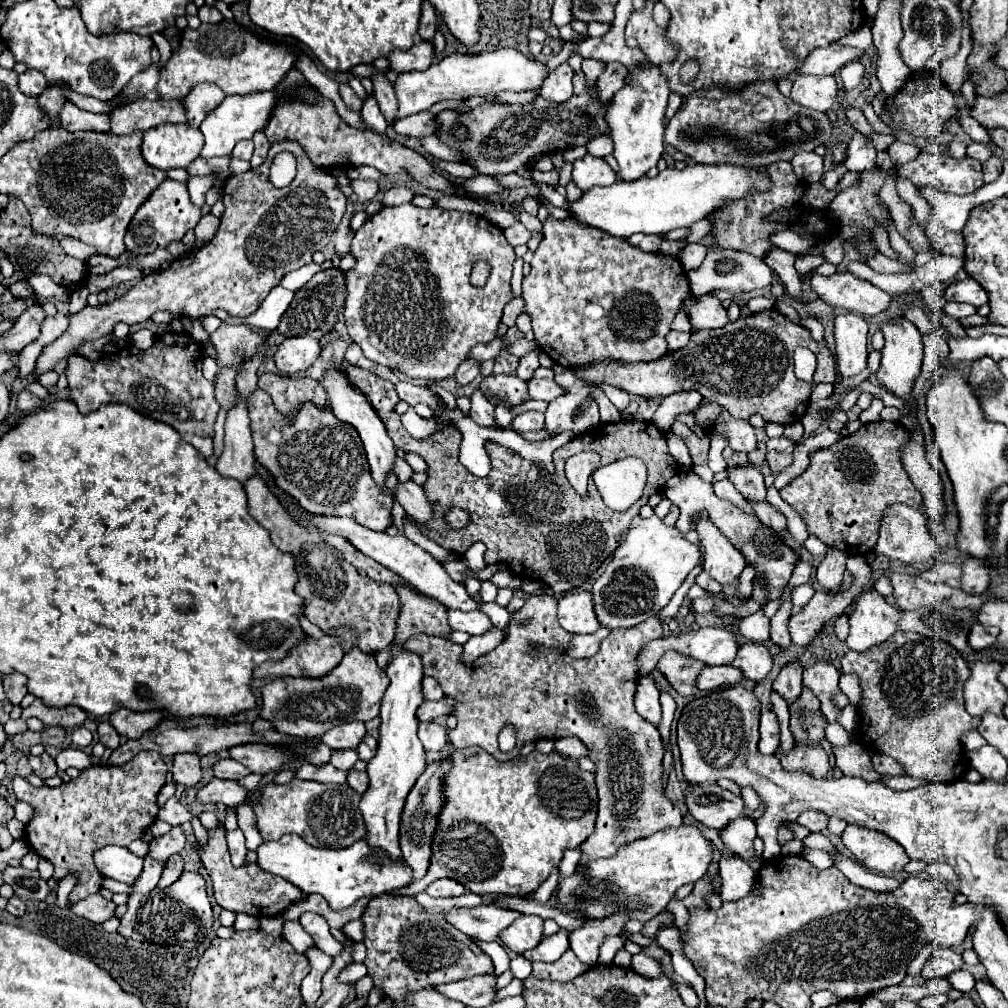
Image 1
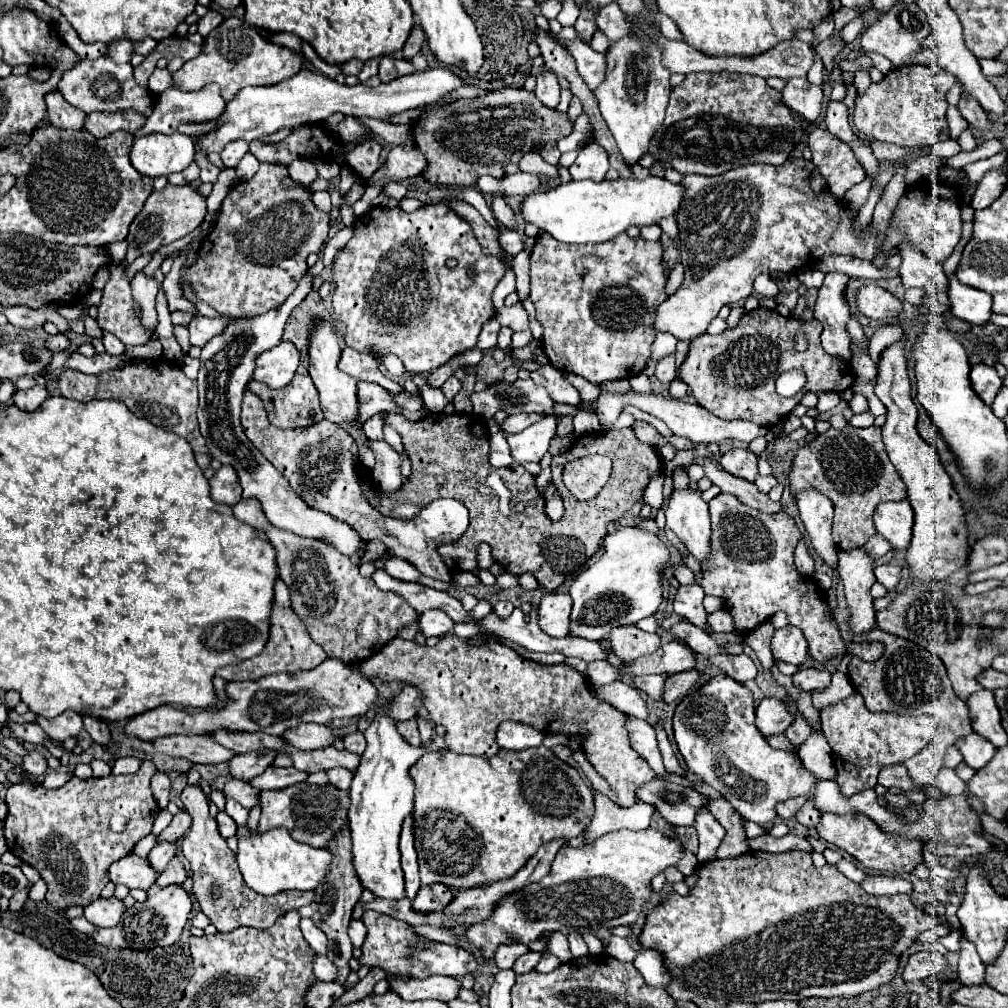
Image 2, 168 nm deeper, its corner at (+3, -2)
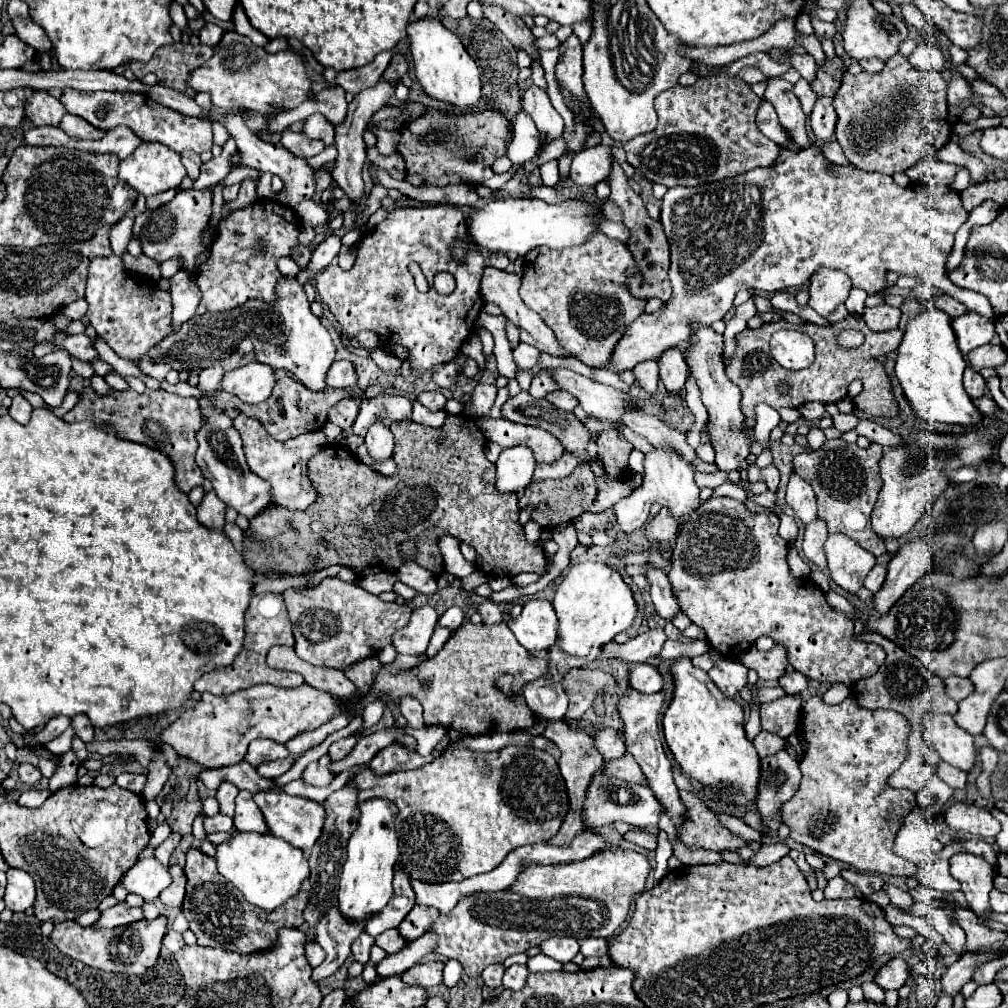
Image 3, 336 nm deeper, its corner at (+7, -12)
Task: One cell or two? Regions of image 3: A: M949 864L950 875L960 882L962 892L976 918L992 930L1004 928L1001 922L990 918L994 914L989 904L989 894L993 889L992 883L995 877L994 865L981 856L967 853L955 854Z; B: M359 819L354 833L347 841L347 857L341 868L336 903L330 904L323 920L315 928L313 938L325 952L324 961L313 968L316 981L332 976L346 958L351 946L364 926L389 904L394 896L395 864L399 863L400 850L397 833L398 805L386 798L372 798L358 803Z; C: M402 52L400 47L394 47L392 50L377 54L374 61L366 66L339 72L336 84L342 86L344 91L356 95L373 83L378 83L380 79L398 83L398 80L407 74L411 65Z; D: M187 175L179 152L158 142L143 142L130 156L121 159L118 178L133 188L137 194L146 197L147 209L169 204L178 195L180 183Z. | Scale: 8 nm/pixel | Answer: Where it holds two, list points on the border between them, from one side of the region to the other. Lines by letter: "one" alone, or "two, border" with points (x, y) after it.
A: one
B: two, border (335, 903), (337, 909), (350, 919), (363, 920), (371, 912), (377, 913)
C: two, border (401, 53), (396, 52), (391, 57), (381, 75), (382, 78)
D: two, border (178, 188), (171, 187), (146, 197)

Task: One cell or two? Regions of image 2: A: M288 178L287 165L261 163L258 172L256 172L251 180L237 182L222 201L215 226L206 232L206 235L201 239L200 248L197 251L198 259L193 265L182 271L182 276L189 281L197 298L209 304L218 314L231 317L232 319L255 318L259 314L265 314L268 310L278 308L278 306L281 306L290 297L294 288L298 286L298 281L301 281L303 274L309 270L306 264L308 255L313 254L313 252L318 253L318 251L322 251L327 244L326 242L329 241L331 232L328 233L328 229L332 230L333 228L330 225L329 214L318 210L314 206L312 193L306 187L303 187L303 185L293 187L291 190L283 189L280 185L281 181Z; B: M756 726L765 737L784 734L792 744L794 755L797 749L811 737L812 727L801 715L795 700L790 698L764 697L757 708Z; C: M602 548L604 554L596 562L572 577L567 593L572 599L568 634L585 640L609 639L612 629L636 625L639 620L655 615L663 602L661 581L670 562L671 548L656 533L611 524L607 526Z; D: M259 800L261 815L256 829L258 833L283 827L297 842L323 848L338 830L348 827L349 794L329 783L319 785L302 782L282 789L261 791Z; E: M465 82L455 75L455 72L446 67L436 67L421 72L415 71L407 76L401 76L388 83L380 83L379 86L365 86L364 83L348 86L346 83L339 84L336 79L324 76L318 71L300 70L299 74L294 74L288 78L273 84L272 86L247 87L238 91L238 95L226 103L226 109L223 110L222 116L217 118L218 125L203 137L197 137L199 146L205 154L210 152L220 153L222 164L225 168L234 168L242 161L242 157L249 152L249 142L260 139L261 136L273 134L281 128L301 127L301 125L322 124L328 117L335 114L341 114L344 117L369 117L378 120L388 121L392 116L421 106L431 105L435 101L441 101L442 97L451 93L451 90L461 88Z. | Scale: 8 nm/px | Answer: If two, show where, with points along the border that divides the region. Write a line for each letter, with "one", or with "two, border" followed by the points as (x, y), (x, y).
A: one
B: two, border (785, 699), (785, 704), (794, 720), (782, 732)
C: one
D: one
E: two, border (248, 143), (242, 138), (236, 138), (218, 152)

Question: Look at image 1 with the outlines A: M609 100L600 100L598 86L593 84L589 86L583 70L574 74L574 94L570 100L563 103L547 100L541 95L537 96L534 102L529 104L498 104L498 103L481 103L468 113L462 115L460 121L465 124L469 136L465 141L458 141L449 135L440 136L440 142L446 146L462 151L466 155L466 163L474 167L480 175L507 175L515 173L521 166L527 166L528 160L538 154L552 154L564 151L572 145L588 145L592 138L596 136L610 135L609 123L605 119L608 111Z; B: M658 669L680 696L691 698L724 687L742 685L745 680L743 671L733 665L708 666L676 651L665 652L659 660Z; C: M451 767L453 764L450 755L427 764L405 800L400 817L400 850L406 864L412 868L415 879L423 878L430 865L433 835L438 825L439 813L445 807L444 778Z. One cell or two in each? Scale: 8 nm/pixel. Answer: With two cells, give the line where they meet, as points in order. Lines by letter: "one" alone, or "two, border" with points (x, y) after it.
A: one
B: two, border (708, 666), (696, 679), (696, 686), (701, 692)
C: one

